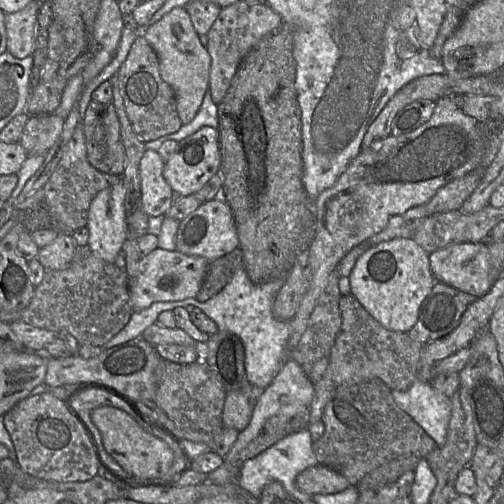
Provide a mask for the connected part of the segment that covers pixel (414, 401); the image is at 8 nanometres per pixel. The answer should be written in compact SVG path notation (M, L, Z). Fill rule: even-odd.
M416 379L405 391L392 391L397 406L406 412L436 443L442 447L446 442L447 430L451 418L452 402L447 396L437 392L429 383Z

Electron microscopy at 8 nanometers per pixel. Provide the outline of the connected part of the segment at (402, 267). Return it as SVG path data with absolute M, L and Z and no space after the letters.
M412 238L381 242L367 249L355 262L348 276L350 295L384 328L408 333L416 324L422 302L436 279L427 252Z

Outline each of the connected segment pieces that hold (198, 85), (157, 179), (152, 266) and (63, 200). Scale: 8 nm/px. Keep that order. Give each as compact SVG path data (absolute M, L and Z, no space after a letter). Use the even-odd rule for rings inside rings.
M175 7L156 23L150 25L144 36L157 53L160 75L174 90L177 111L183 125L190 123L197 115L205 94L209 90L211 57L200 41L185 8Z
M146 150L140 162L142 209L150 217L166 215L174 191L163 176L165 162L157 151Z
M156 248L140 259L137 275L130 279L130 304L133 312L146 309L155 302L195 298L201 289L209 263L209 260L201 256Z
M80 122L65 146L58 165L43 187L44 202L61 229L72 234L75 230L87 226L90 205L97 194L119 182L121 176L100 172L88 161L84 128Z

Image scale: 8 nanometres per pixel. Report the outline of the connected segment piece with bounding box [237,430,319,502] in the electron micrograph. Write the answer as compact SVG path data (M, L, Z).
M309 430L299 431L284 437L257 456L246 460L240 467L237 484L258 499L268 483L278 481L289 494L299 501L307 502L312 500L311 495L299 490L295 481L302 471L317 464L319 463L313 452L313 441Z

